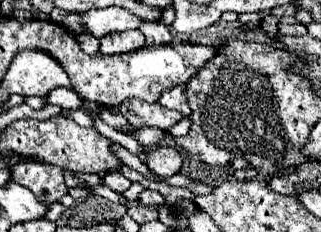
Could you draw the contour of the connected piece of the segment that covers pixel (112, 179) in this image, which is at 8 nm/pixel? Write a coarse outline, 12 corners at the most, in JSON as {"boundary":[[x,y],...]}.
{"boundary":[[109,173],[105,185],[115,193],[129,189],[131,181],[121,173]]}

